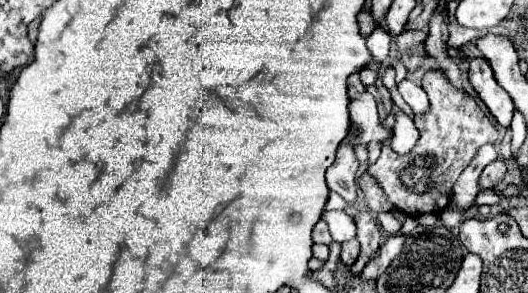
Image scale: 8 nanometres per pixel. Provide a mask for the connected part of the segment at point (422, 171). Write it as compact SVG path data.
M425 71L423 89L429 95L429 111L415 115L415 127L421 137L407 155L397 155L389 143L383 143L381 157L369 165L369 173L377 179L389 201L409 217L423 213L441 213L453 199L453 185L463 169L473 161L479 147L499 141L499 129L487 117L473 97L449 85L441 71Z

